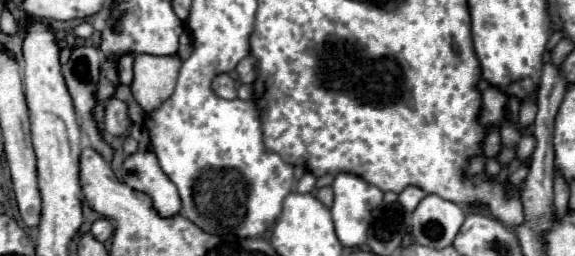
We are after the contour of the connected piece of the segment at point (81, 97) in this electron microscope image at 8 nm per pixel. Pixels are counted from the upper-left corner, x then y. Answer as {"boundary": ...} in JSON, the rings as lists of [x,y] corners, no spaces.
{"boundary":[[[77,46],[71,50],[71,56],[67,64],[61,68],[67,90],[73,98],[75,112],[81,124],[81,130],[89,136],[93,148],[101,152],[107,160],[111,160],[113,150],[107,144],[103,132],[97,130],[97,124],[93,118],[89,118],[89,110],[93,108],[93,94],[97,88],[99,78],[99,64],[101,64],[101,52],[95,46]]]}

